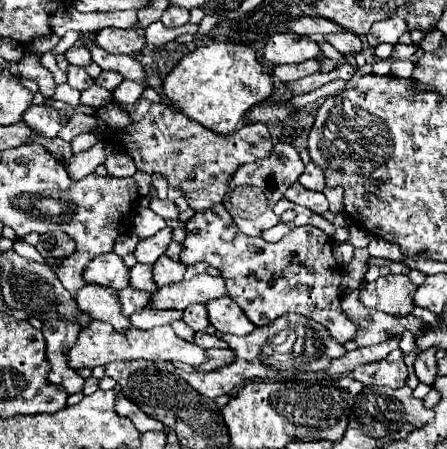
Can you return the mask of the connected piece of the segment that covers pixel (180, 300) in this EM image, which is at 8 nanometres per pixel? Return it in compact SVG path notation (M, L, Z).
M201 273L193 279L185 279L181 283L173 283L169 287L161 287L153 293L153 309L185 309L193 303L209 303L213 299L227 295L227 281L217 275Z

